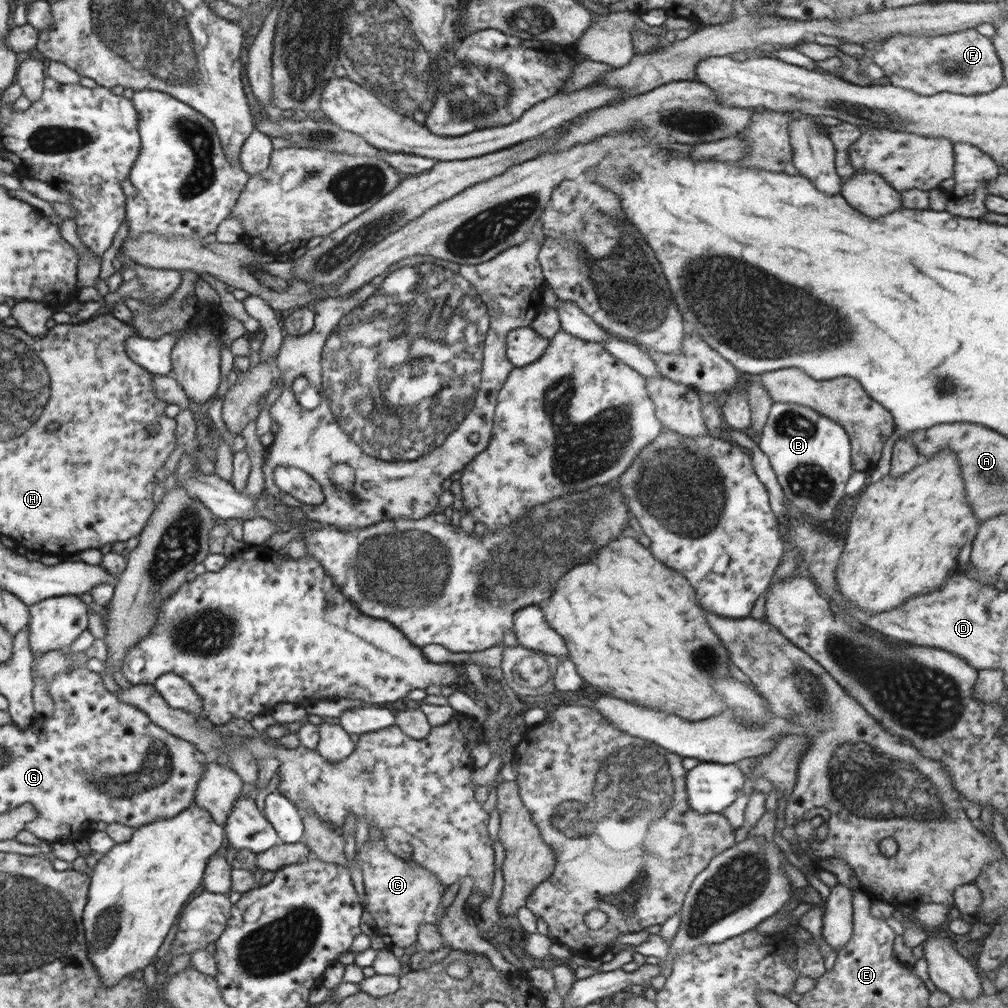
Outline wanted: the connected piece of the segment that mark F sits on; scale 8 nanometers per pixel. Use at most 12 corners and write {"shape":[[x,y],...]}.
{"shape":[[976,28],[890,37],[872,60],[922,96],[1006,82]]}

